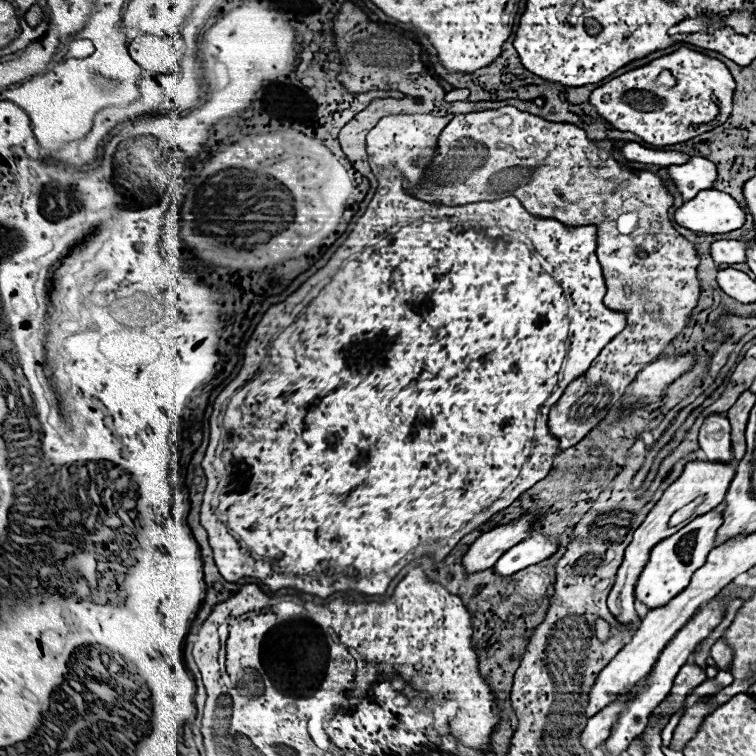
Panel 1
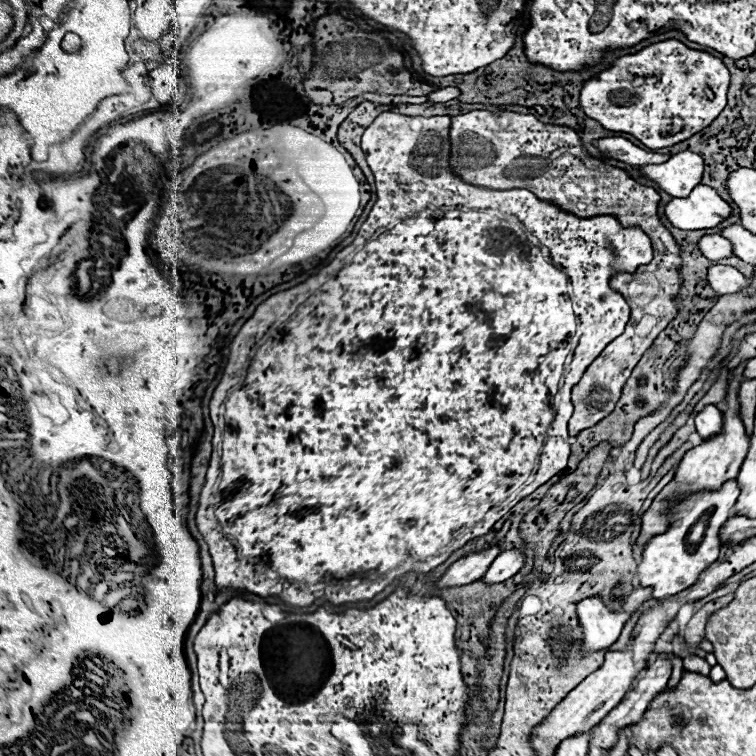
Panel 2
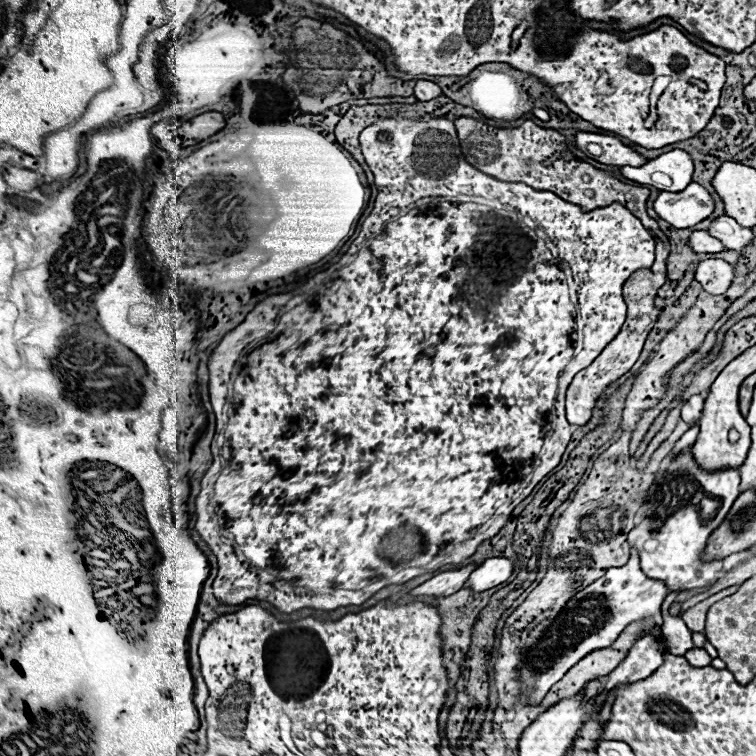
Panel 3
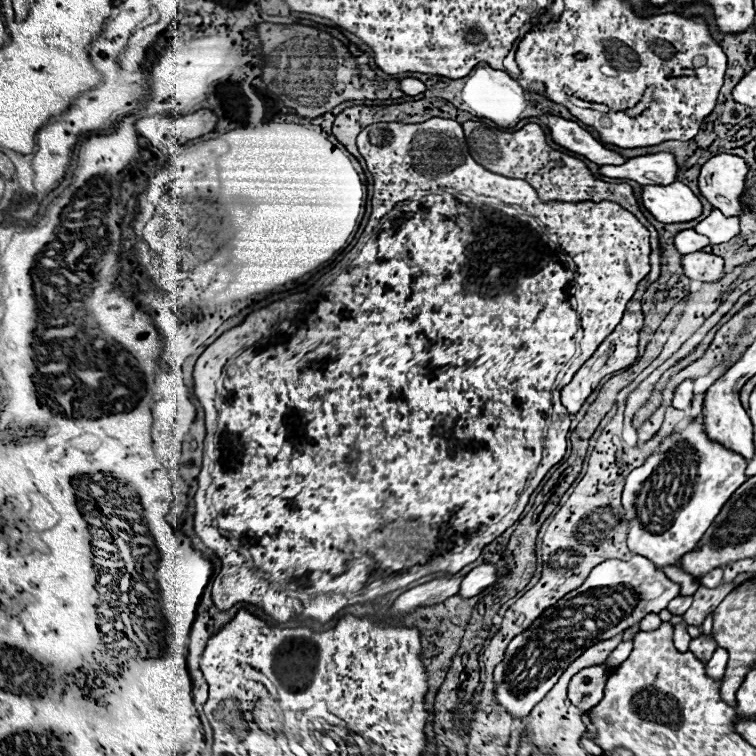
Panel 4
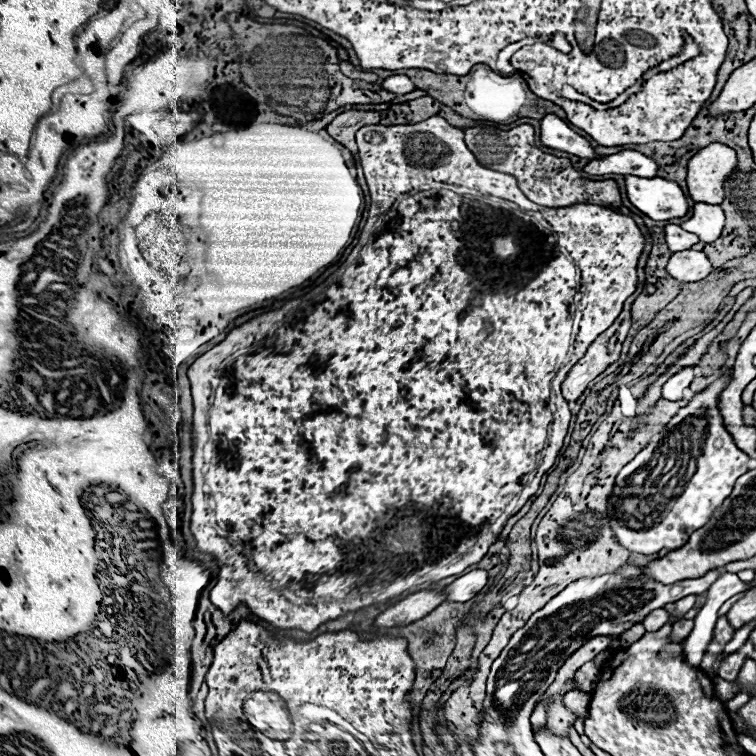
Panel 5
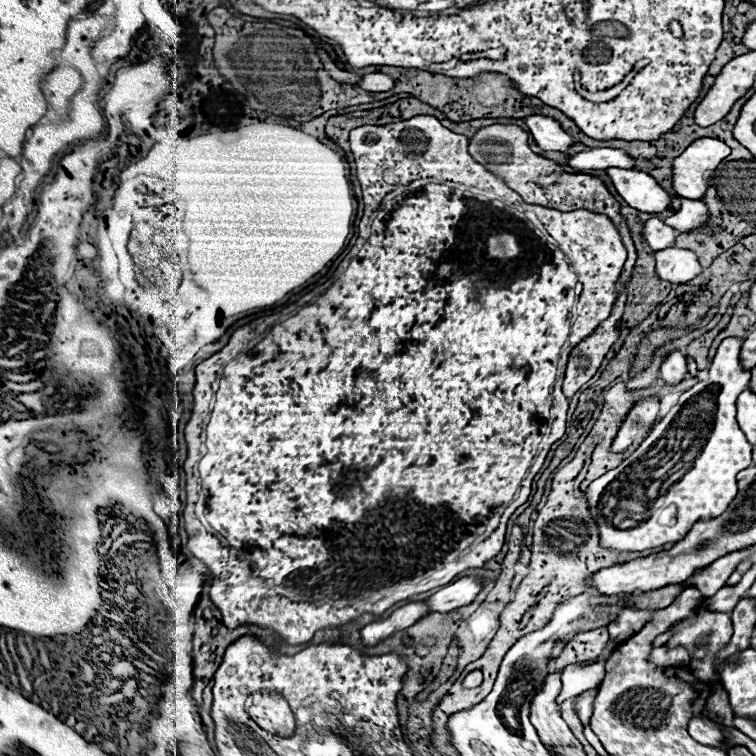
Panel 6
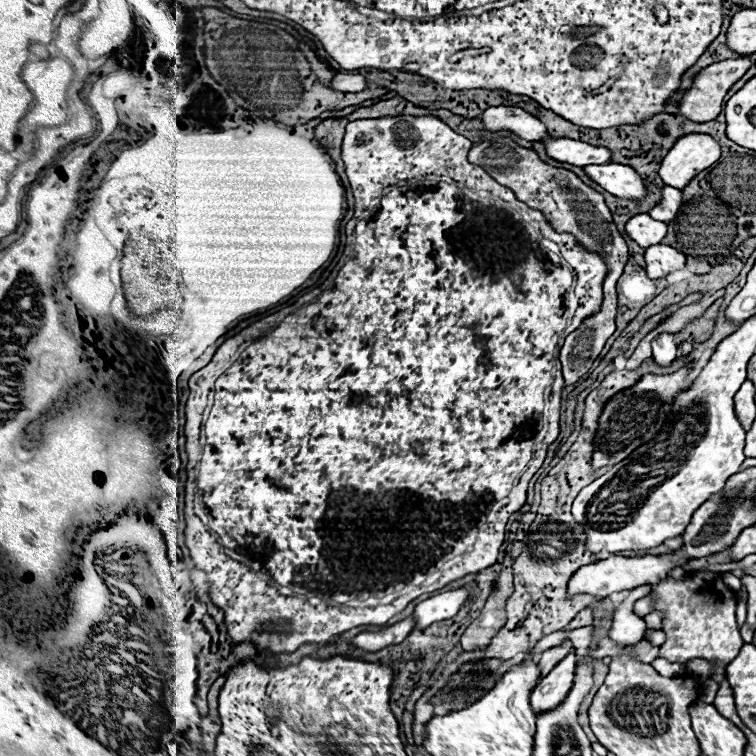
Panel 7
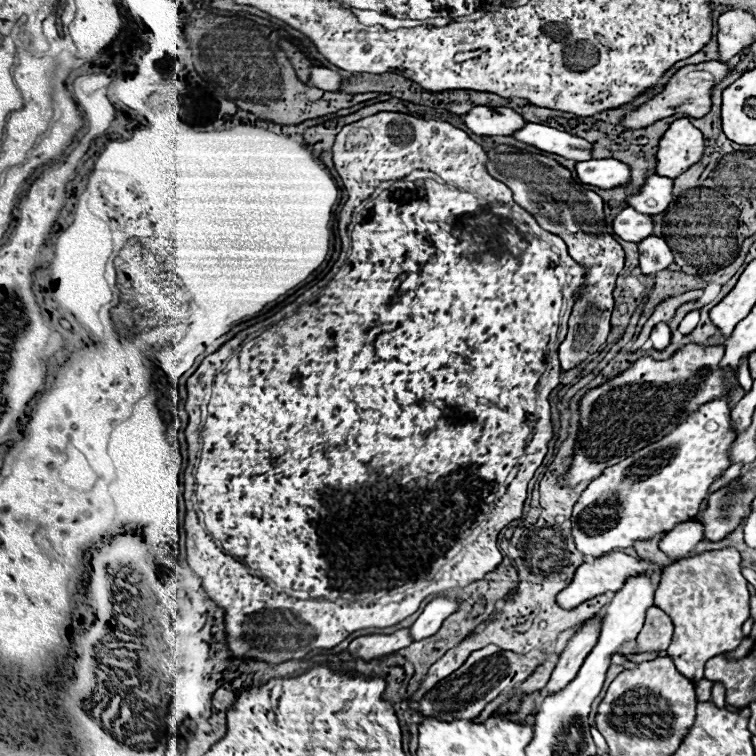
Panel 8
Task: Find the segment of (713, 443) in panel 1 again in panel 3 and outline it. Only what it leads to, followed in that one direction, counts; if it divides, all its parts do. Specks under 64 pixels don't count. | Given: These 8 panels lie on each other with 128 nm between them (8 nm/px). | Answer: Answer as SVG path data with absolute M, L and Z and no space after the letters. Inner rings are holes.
M694 394L694 396L690 396L688 400L684 400L684 402L682 402L682 408L680 408L682 420L686 420L688 424L698 422L698 420L700 420L702 406L704 406L704 398L702 398L700 394Z

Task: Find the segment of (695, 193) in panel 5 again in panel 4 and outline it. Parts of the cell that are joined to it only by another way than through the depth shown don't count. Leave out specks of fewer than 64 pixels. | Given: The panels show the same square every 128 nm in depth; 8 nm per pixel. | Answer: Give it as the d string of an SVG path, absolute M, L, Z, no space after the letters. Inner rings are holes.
M716 154L702 168L698 176L700 196L726 216L740 214L740 196L744 192L744 178L748 166L740 156Z

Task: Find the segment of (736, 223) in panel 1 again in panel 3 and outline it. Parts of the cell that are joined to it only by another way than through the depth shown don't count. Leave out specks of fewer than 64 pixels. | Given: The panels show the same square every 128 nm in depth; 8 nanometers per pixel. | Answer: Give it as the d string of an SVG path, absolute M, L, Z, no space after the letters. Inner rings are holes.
M690 182L680 192L662 190L654 200L654 212L674 228L690 228L714 212L714 202L708 190Z

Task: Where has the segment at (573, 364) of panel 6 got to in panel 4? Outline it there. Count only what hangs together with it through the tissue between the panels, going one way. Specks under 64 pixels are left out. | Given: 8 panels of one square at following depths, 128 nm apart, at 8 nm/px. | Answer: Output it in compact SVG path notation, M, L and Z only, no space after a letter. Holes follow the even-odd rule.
M626 306L626 312L624 312L624 318L622 322L616 326L616 330L600 344L600 348L594 352L592 358L588 358L588 362L584 362L584 366L574 374L574 378L570 380L568 386L562 388L562 404L566 406L566 410L570 414L576 414L580 410L580 406L584 404L584 400L590 396L590 392L598 386L598 382L610 374L610 372L616 372L616 370L624 370L628 366L632 366L638 358L638 350L636 350L636 344L638 344L638 332L644 324L644 316L642 316L642 308L640 306Z

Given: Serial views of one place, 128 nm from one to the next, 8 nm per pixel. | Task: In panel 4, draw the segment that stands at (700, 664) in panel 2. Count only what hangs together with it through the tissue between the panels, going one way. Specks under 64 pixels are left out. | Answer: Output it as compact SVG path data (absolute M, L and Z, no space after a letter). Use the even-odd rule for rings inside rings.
M700 634L698 638L694 638L692 642L690 642L690 652L700 660L700 662L708 662L710 658L712 658L712 654L714 654L714 650L716 650L716 638L714 638L714 634Z

